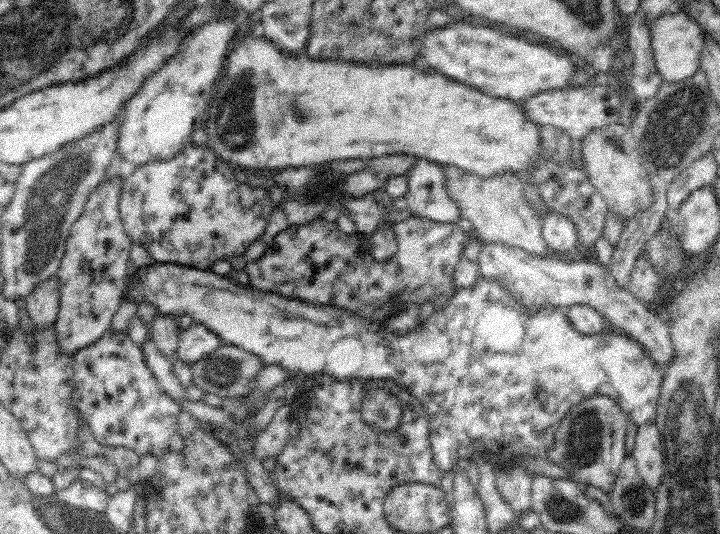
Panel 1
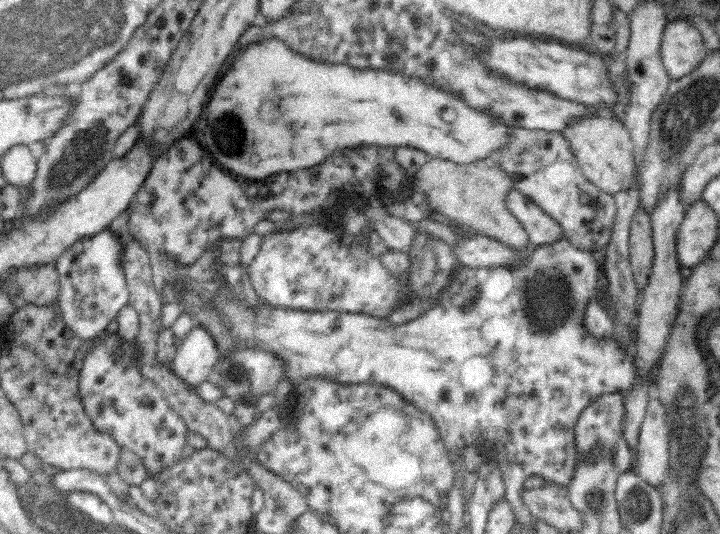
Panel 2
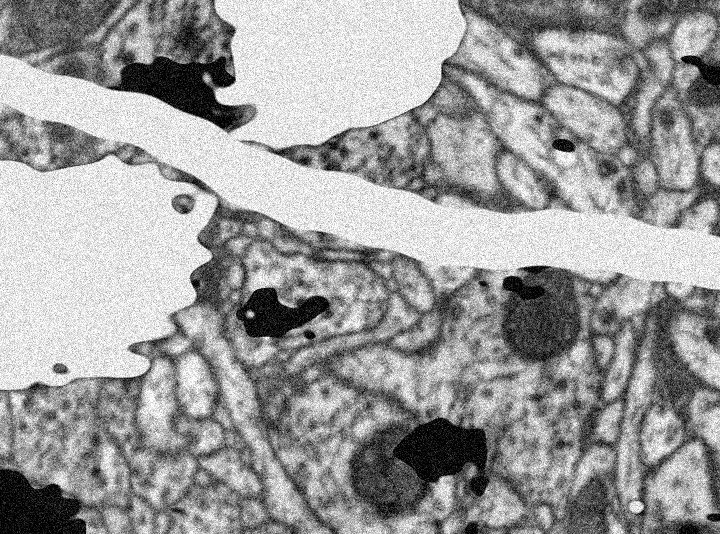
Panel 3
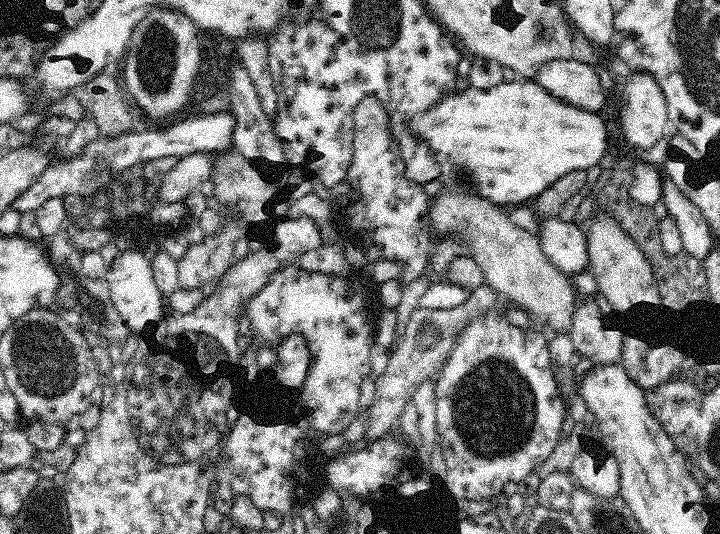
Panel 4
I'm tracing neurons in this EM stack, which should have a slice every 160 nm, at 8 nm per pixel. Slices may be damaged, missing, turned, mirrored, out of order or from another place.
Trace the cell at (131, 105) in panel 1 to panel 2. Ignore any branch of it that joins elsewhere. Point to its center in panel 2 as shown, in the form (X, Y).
(232, 4)

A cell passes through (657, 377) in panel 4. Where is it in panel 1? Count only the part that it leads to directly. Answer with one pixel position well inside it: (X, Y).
(533, 281)

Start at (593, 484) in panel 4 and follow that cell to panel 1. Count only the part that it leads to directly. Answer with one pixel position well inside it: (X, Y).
(649, 454)

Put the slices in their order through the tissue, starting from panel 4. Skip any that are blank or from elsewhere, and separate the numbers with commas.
4, 1, 2, 3

